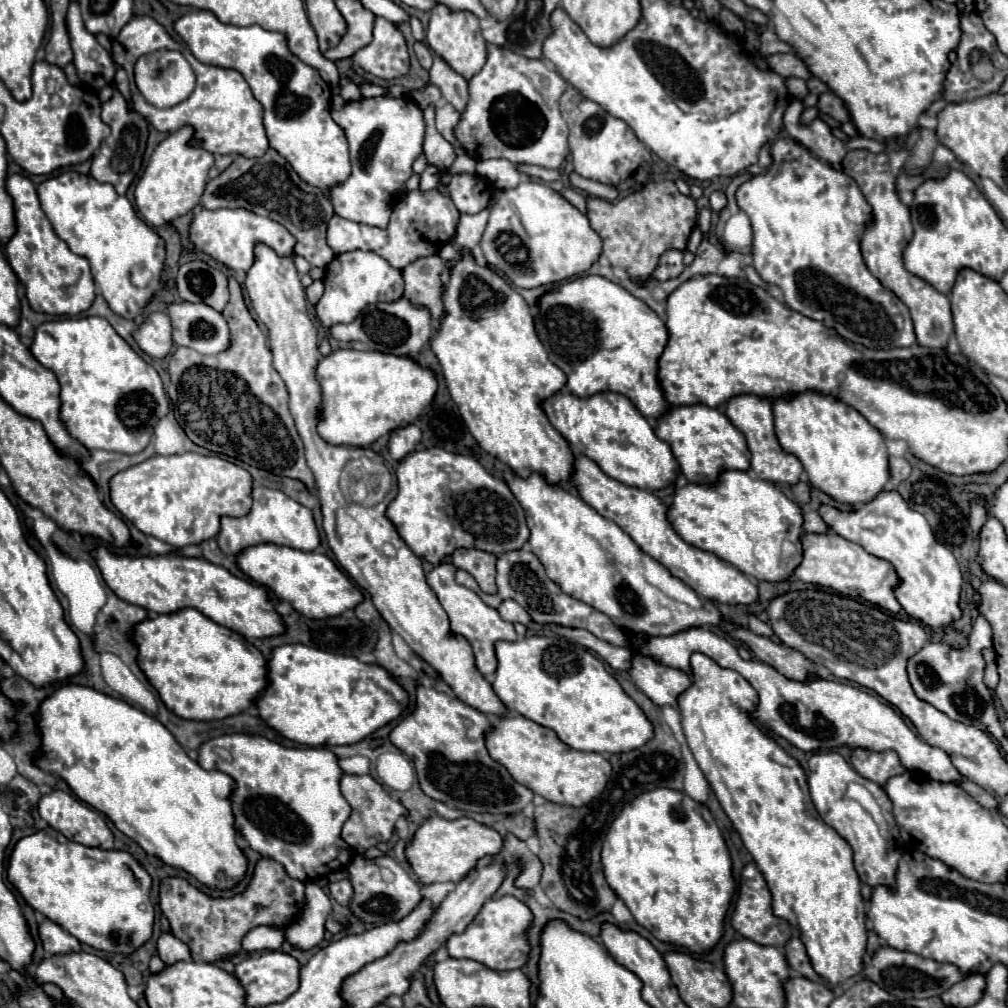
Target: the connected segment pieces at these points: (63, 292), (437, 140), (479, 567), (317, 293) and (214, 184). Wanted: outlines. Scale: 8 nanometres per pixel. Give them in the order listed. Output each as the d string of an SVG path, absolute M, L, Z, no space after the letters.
M10 174L6 180L6 192L14 200L16 232L2 244L10 268L18 280L26 286L26 298L36 312L52 316L76 316L88 310L94 302L96 290L90 274L90 264L84 256L74 254L64 240L60 240L40 208L40 200L34 184L22 174Z
M428 106L424 110L424 120L426 120L426 140L424 140L424 156L430 166L436 166L440 170L448 170L452 162L456 160L454 148L450 142L446 142L438 130L434 128L434 106Z
M460 548L452 554L452 564L460 570L470 572L484 592L496 592L496 554L476 548Z
M314 280L314 282L306 288L306 296L308 296L308 300L310 300L312 304L316 304L316 302L322 298L322 294L324 294L324 282L322 282L322 280Z
M268 148L260 158L236 156L236 160L218 178L206 184L202 204L208 210L244 208L254 214L272 218L296 238L294 254L306 258L312 266L326 268L334 258L334 252L326 242L326 226L334 216L328 196L316 186L306 184L274 148Z

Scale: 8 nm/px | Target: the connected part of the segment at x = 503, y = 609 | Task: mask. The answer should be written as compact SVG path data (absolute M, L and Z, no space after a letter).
M504 600L504 602L498 606L498 612L500 612L500 616L502 616L504 620L508 620L508 622L522 622L522 624L532 622L530 616L528 616L528 612L526 612L520 604L516 604L514 600Z

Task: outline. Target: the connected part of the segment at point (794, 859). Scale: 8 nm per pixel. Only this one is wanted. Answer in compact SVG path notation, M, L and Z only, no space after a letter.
M696 652L690 658L690 664L694 686L690 686L678 698L682 730L688 748L694 754L724 812L740 832L744 846L758 864L758 870L762 872L772 892L774 914L786 920L790 928L800 932L800 940L806 946L812 968L822 980L828 982L828 988L840 988L846 980L858 976L864 970L864 954L868 944L866 904L860 894L860 878L854 870L852 848L818 816L808 794L806 774L800 764L748 718L748 712L758 704L756 690L738 672L720 668L704 654Z

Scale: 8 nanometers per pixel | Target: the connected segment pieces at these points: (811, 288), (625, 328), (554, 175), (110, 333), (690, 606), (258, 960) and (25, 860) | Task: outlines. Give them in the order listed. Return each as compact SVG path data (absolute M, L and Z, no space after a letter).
M782 136L782 138L774 140L774 142L770 144L770 154L772 154L772 166L770 166L766 172L752 176L748 182L744 182L744 184L736 190L738 206L740 206L740 210L744 210L744 212L748 214L748 218L750 218L750 222L752 222L752 230L754 230L752 260L754 260L756 272L758 272L768 284L774 284L774 286L778 286L778 288L782 290L784 300L786 300L786 306L788 306L790 310L800 312L800 314L804 314L804 316L808 316L808 318L812 318L812 320L822 322L826 328L834 330L834 332L836 332L840 338L844 338L846 342L862 344L862 346L874 348L874 350L888 350L888 348L892 350L892 348L902 348L902 346L914 344L912 336L908 338L908 334L906 334L906 330L910 330L910 316L908 316L908 312L904 310L904 304L900 302L900 298L898 298L892 290L884 288L882 282L876 280L876 278L870 274L870 270L866 268L866 264L864 264L864 260L862 260L862 254L860 254L860 234L862 234L862 230L866 228L866 224L872 220L872 208L870 208L870 204L866 202L866 198L862 196L858 184L856 184L850 176L846 176L842 170L836 170L834 166L830 166L830 164L814 158L802 144L794 142L794 140L788 138L788 136Z
M580 276L546 292L538 300L536 332L548 358L566 374L566 388L586 398L596 392L618 392L634 402L648 418L666 410L658 388L656 360L666 346L666 326L642 300L602 276Z
M516 164L516 168L532 178L540 178L544 182L556 182L560 180L560 172L558 170L548 170L548 168L538 168L538 166L530 166L530 164Z
M100 316L66 318L44 322L36 328L34 342L30 346L32 356L48 370L52 370L60 382L60 420L68 434L86 448L100 448L108 452L136 454L142 452L154 432L156 420L168 414L168 398L158 372L146 364Z
M532 472L528 478L512 474L506 484L524 508L526 522L530 528L528 544L532 546L532 552L546 568L546 574L556 584L560 584L560 588L572 598L582 600L584 604L604 612L614 620L614 624L618 624L624 632L630 634L644 632L650 636L670 636L692 626L720 624L722 614L708 600L702 600L690 586L670 576L670 572L666 572L666 568L662 568L662 564L658 564L654 558L644 554L616 522L600 516L592 506L588 506L574 490L568 490L568 486L564 486L562 482L552 484L542 478L542 474Z
M272 950L254 958L246 958L240 964L236 964L234 976L238 978L238 982L246 992L246 1006L266 1006L274 1002L284 1002L290 994L298 990L298 984L300 984L298 970L300 970L298 960L294 960L284 952Z
M44 828L16 842L8 860L8 882L22 894L22 898L34 910L42 912L48 920L62 926L80 942L104 952L130 954L152 936L154 924L154 912L150 912L146 888L138 882L130 866L138 864L128 852L90 848L68 840L54 828Z

